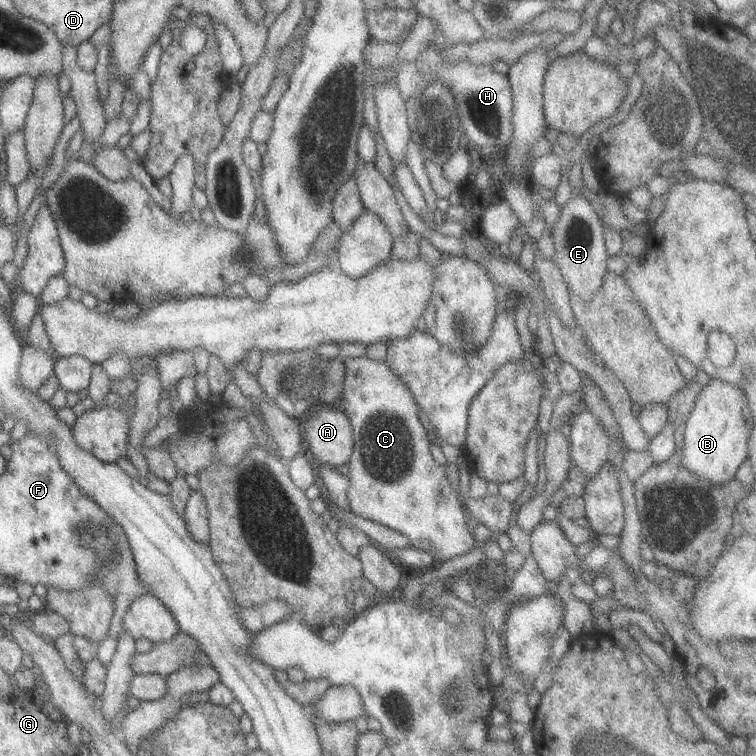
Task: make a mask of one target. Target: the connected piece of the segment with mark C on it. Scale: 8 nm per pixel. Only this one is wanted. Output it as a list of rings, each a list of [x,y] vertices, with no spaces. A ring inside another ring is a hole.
[[[364,355],[343,360],[342,364],[346,382],[342,385],[341,410],[349,420],[353,434],[353,450],[343,470],[348,481],[348,511],[405,536],[410,547],[430,554],[436,563],[473,550],[475,541],[469,517],[459,494],[456,496],[449,487],[444,467],[437,465],[429,453],[429,435],[418,420],[417,406],[409,390],[384,361],[375,361]]]

